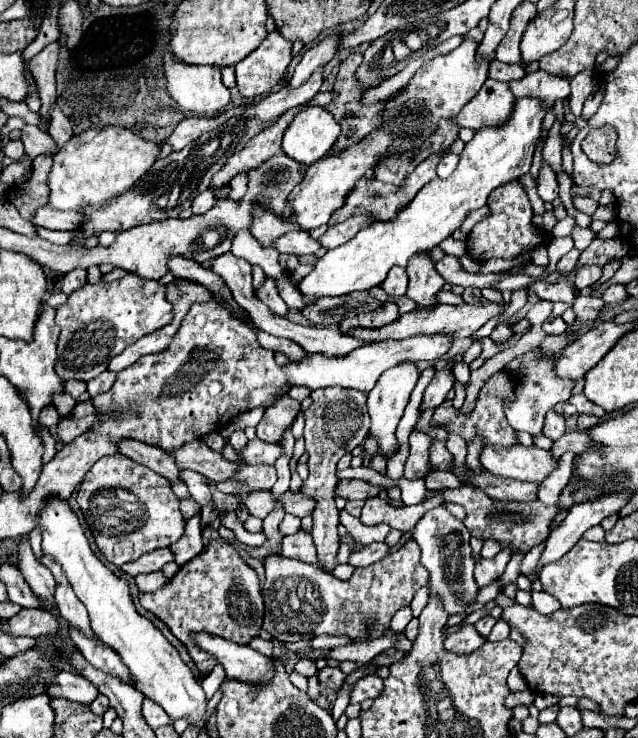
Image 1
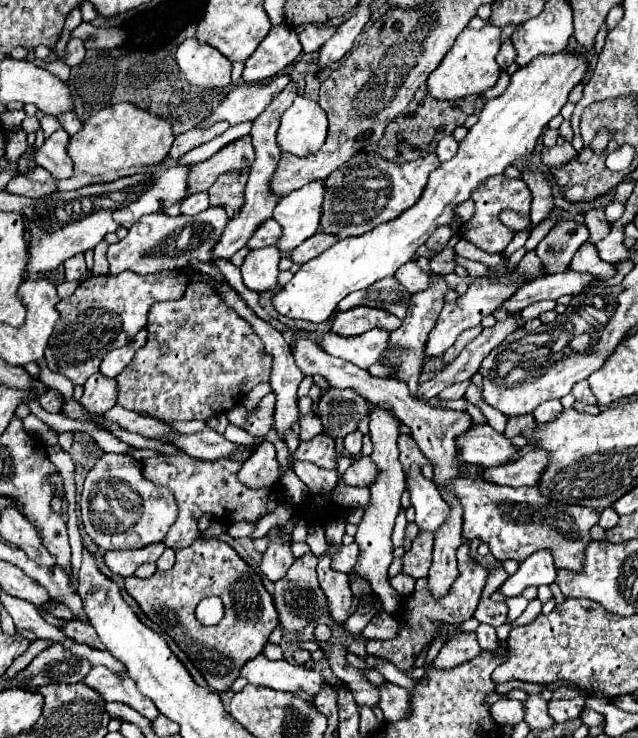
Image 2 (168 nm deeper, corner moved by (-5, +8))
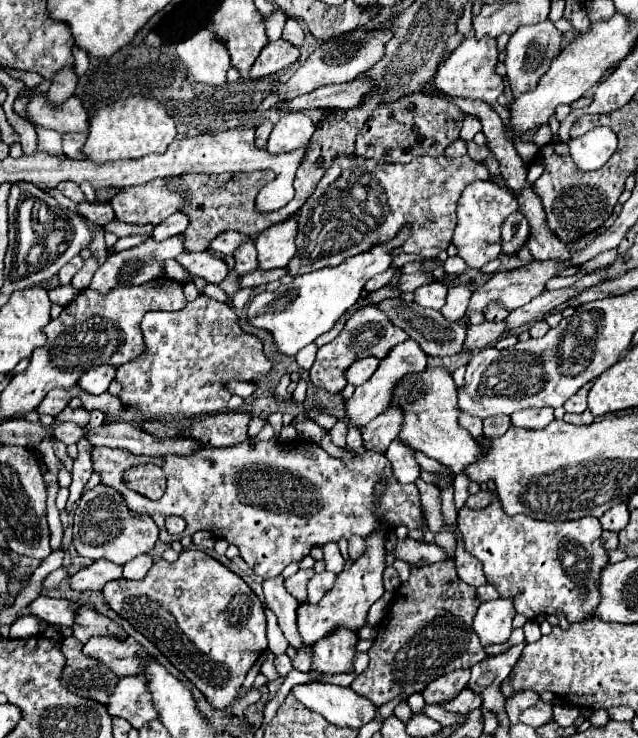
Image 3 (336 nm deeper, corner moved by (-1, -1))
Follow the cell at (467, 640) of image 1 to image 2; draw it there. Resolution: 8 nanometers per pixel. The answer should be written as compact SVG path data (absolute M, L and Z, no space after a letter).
M461 633L443 645L437 659L433 661L433 667L439 671L447 671L447 669L453 669L457 665L471 661L479 653L481 653L481 649L477 643L477 635L475 633Z

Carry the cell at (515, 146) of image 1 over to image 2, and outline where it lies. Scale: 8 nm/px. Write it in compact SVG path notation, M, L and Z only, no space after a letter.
M561 51L553 55L539 55L527 67L513 73L509 87L495 99L489 99L479 115L479 121L469 129L469 135L459 143L455 159L441 163L427 181L421 199L401 213L397 219L375 227L373 231L343 239L323 251L319 257L299 267L293 279L281 287L271 299L275 311L289 319L303 319L321 323L331 317L337 303L353 291L367 289L379 279L395 275L395 271L411 261L419 245L443 223L455 223L453 207L459 201L471 197L471 191L483 183L483 179L499 175L507 165L517 159L527 161L533 155L535 143L543 133L543 127L559 115L567 103L569 93L579 85L587 71L587 59L581 51Z

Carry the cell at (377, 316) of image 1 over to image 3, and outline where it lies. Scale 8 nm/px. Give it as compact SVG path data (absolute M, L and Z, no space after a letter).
M363 306L363 308L359 308L357 312L353 312L349 316L349 320L343 326L343 332L335 340L331 340L331 342L327 342L325 346L319 348L317 360L311 366L311 382L315 386L319 386L319 388L329 390L331 394L337 394L337 392L341 392L345 388L345 370L355 360L365 358L365 356L383 358L383 356L387 356L387 352L395 344L399 344L399 342L403 342L407 338L409 336L401 328L393 326L389 322L389 318L379 308L375 308L375 306Z

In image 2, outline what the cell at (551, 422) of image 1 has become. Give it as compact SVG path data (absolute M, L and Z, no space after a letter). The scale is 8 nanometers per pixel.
M551 399L551 401L541 403L531 415L533 415L533 419L535 419L537 423L547 423L547 421L555 419L555 415L559 415L561 411L563 411L561 401L559 401L559 399Z

